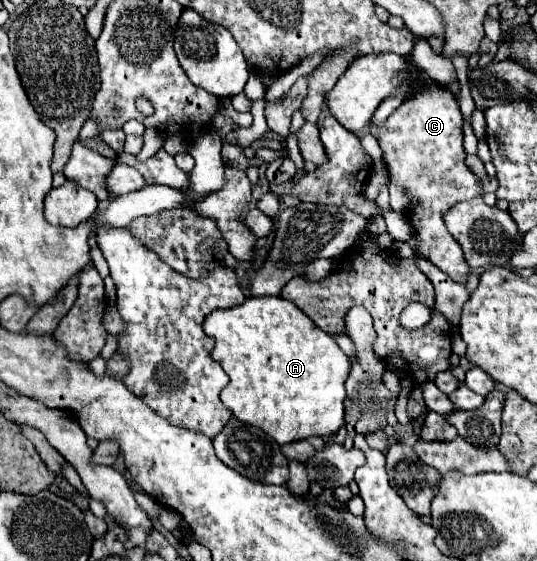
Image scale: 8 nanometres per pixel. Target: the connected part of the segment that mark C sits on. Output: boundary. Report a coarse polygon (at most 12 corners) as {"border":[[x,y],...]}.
{"border":[[439,85],[371,127],[411,197],[421,253],[457,283],[469,265],[441,215],[483,195],[457,99]]}

